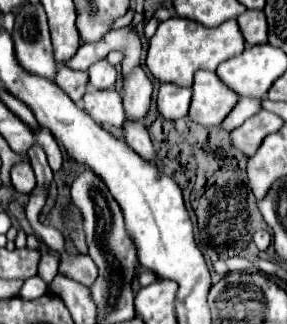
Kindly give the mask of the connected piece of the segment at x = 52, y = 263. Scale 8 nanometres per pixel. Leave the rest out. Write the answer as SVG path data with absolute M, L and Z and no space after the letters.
M51 254L41 256L39 260L39 276L45 280L45 284L51 284L53 278L57 276L57 268L59 268L59 260Z

